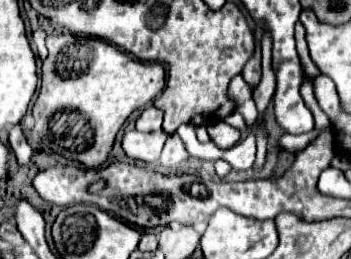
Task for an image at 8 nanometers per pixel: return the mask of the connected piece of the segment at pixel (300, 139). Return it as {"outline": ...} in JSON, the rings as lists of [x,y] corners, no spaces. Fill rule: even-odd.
{"outline":[[[315,129],[312,132],[301,134],[301,136],[285,134],[279,142],[281,142],[281,146],[283,146],[285,150],[289,150],[289,152],[297,152],[297,150],[303,150],[305,146],[309,146],[318,135],[319,132]]]}

